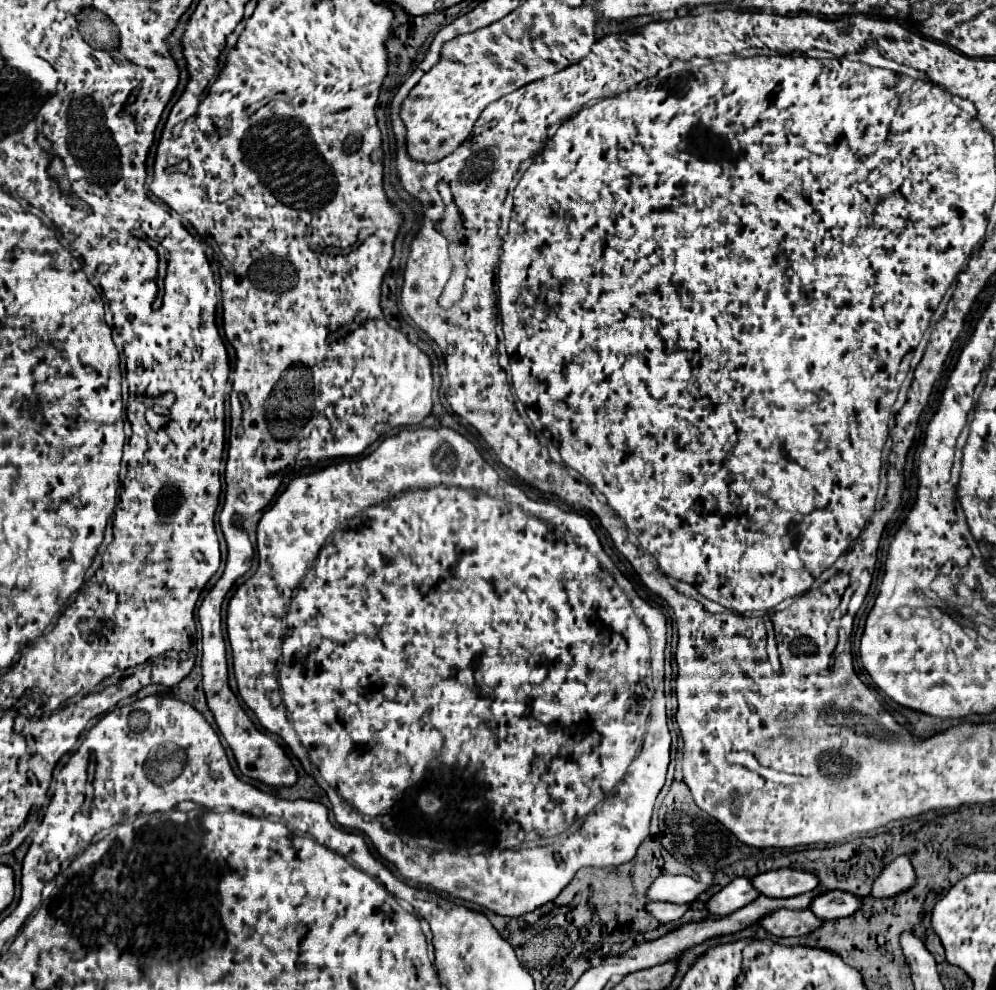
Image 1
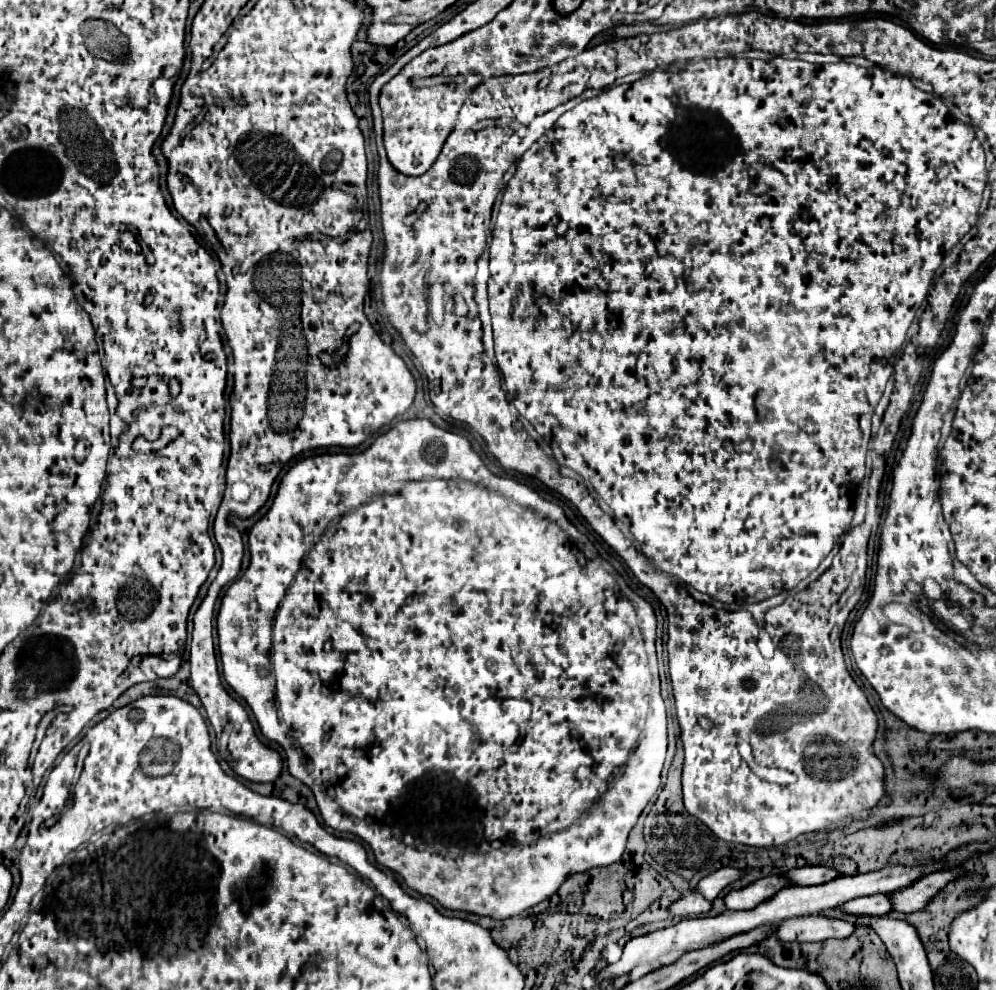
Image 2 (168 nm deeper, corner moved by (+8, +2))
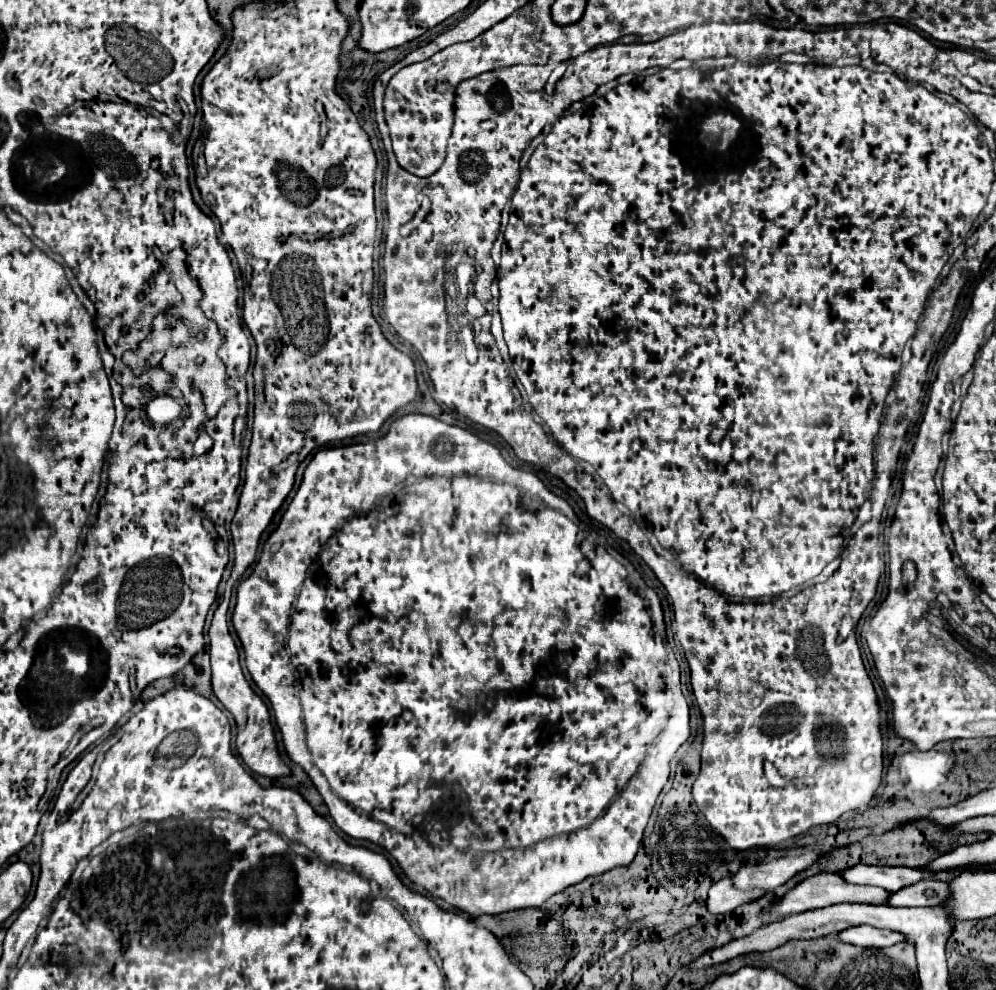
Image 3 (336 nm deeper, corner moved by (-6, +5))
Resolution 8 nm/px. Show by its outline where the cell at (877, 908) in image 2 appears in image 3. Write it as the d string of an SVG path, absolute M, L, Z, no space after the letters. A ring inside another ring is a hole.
M922 880L894 892L890 906L938 906L950 898L950 886L938 880Z

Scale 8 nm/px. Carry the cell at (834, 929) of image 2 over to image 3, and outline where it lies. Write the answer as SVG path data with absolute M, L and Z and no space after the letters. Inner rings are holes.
M854 926L848 928L840 934L836 934L838 940L848 942L848 944L856 944L856 946L864 946L864 948L886 948L886 946L894 946L898 942L906 942L906 936L894 932L894 930L882 930L882 928L874 928L874 926Z

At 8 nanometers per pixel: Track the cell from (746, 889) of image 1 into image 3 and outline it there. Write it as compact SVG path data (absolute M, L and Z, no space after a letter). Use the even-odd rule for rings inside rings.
M820 872L816 876L806 878L804 882L800 882L798 886L794 886L782 900L776 900L770 906L770 918L778 920L776 916L790 916L790 914L800 914L806 910L816 910L816 908L826 908L826 906L834 906L834 904L888 904L890 900L890 892L876 888L876 886L854 886L854 884L846 884L838 874L828 874L828 872Z

